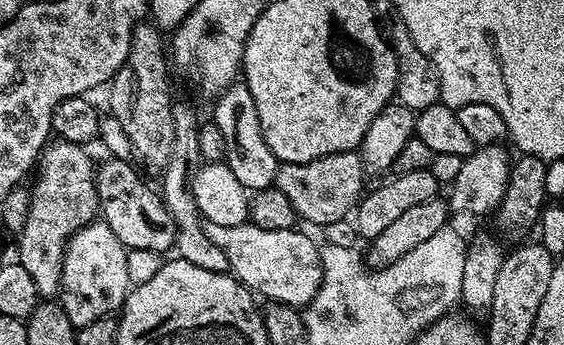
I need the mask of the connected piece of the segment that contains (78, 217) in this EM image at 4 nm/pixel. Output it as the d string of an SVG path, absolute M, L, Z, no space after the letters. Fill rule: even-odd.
M54 139L42 150L38 158L34 189L29 190L30 210L22 224L18 237L17 264L32 275L39 298L54 299L62 291L62 264L66 244L76 231L83 229L99 216L96 195L96 161L86 154L83 146Z

